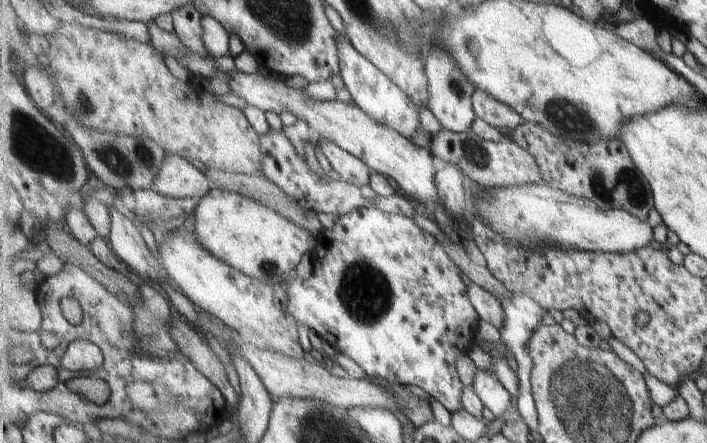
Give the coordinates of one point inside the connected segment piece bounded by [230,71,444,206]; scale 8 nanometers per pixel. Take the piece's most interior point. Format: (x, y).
(385, 149)

